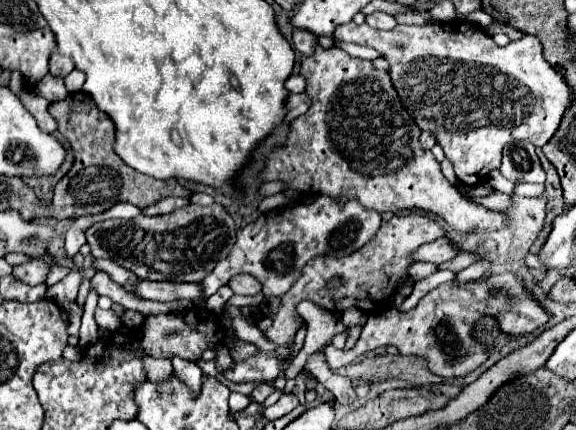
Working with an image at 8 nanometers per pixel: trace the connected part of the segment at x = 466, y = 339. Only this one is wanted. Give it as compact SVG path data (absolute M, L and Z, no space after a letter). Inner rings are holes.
M500 273L496 277L486 277L480 281L442 283L432 289L416 309L408 313L400 313L392 307L386 313L370 315L352 351L338 351L328 345L328 349L324 349L324 355L330 368L338 369L368 351L394 345L402 355L424 357L428 369L434 375L440 375L444 379L466 377L490 357L490 347L480 345L474 339L474 327L482 315L492 315L492 319L498 323L498 329L508 337L524 337L550 321L550 313L532 293L528 293L528 289L524 289L524 283L514 273Z

